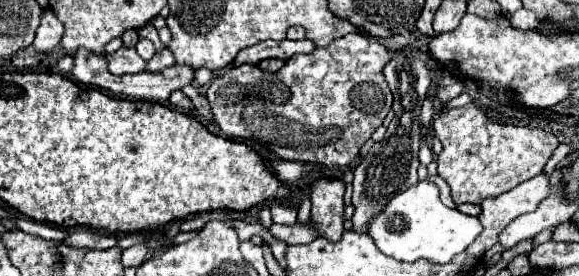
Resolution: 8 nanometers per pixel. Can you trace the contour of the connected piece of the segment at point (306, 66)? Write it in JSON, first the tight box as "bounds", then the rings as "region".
{"bounds":[207,33,393,165],"region":[[[351,33],[331,41],[327,47],[317,47],[309,55],[295,55],[277,73],[261,71],[257,65],[229,67],[207,89],[207,101],[219,129],[229,137],[257,139],[259,145],[273,147],[273,153],[287,161],[349,165],[361,151],[371,133],[381,127],[391,109],[393,95],[383,77],[383,65],[391,61],[391,51],[377,41]]]}

